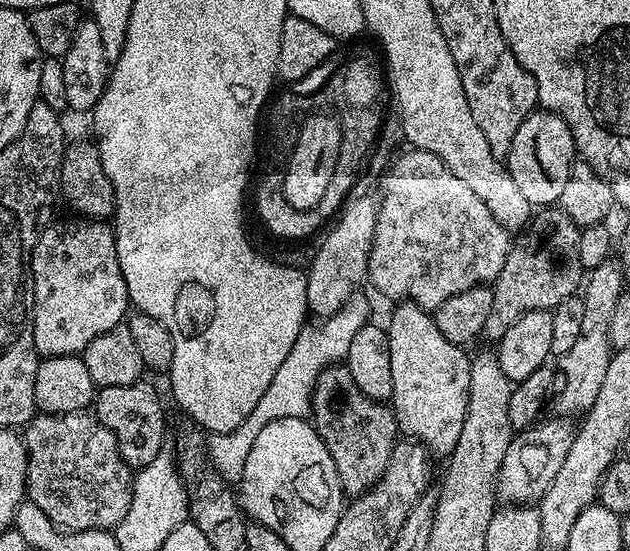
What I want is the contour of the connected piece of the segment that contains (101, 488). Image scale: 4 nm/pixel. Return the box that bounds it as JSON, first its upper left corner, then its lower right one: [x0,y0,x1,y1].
[22,412,133,531]

